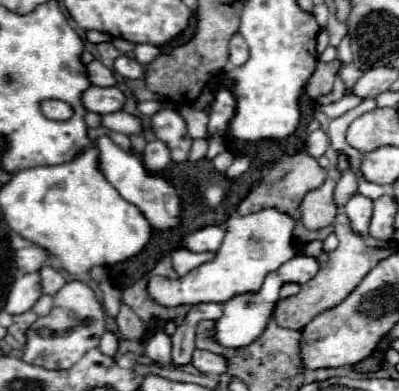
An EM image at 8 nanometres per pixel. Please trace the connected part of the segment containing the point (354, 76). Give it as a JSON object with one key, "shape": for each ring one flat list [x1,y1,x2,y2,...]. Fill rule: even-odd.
{"shape":[[342,64,338,76,340,76,348,86,352,86,352,84,362,76,362,72,360,72,356,66,346,66,346,64]]}

